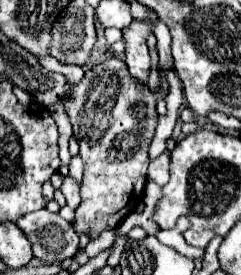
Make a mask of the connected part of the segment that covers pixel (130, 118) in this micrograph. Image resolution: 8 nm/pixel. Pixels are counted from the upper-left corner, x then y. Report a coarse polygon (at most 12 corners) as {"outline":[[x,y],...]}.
{"outline":[[120,59],[64,107],[84,161],[78,235],[142,203],[158,97]]}

